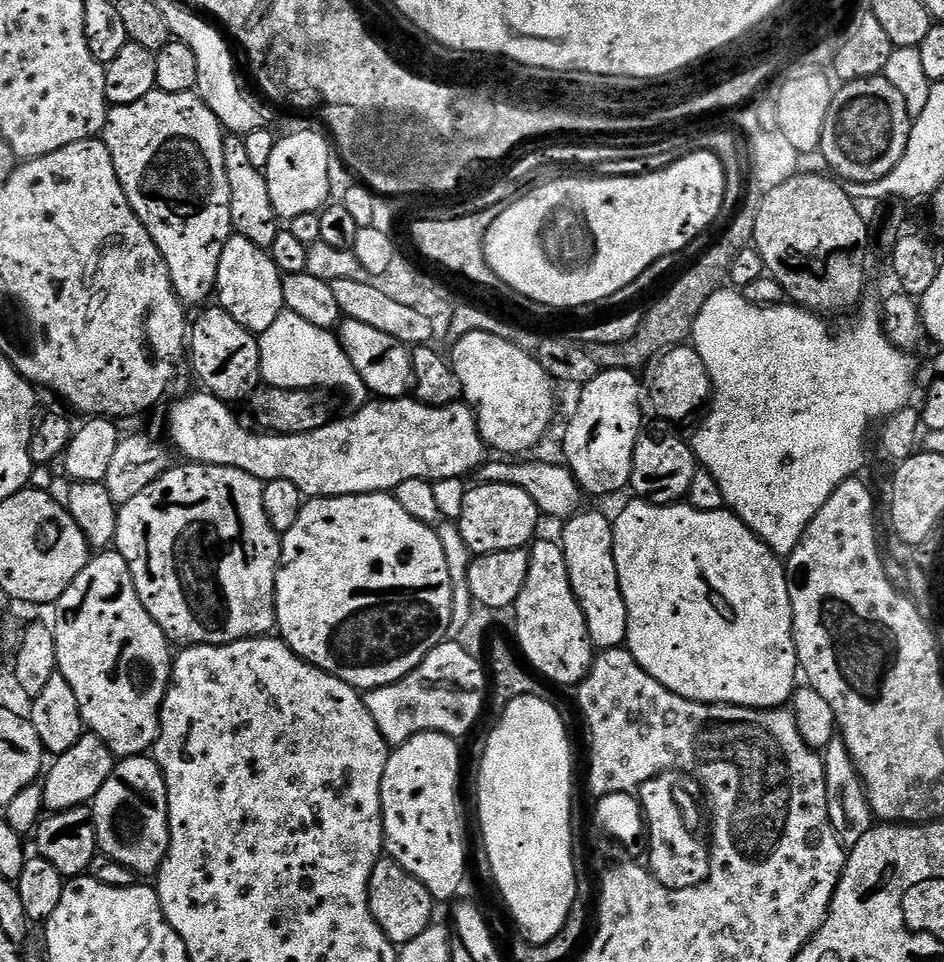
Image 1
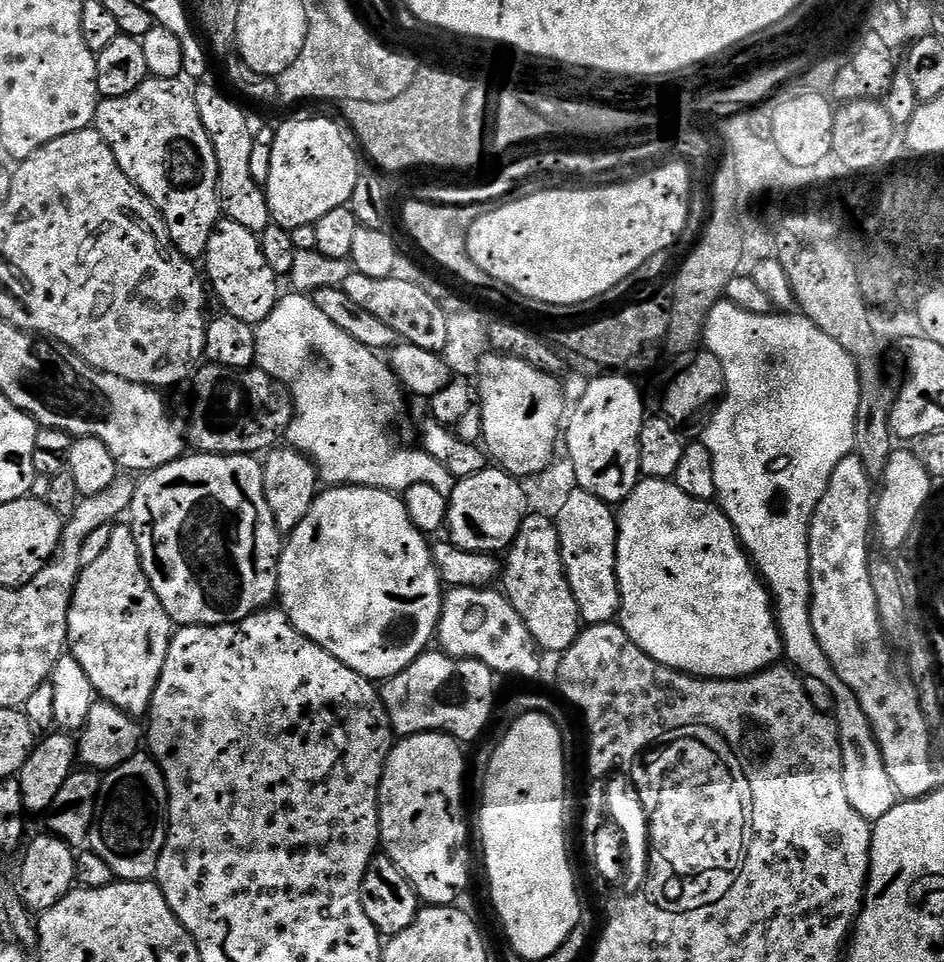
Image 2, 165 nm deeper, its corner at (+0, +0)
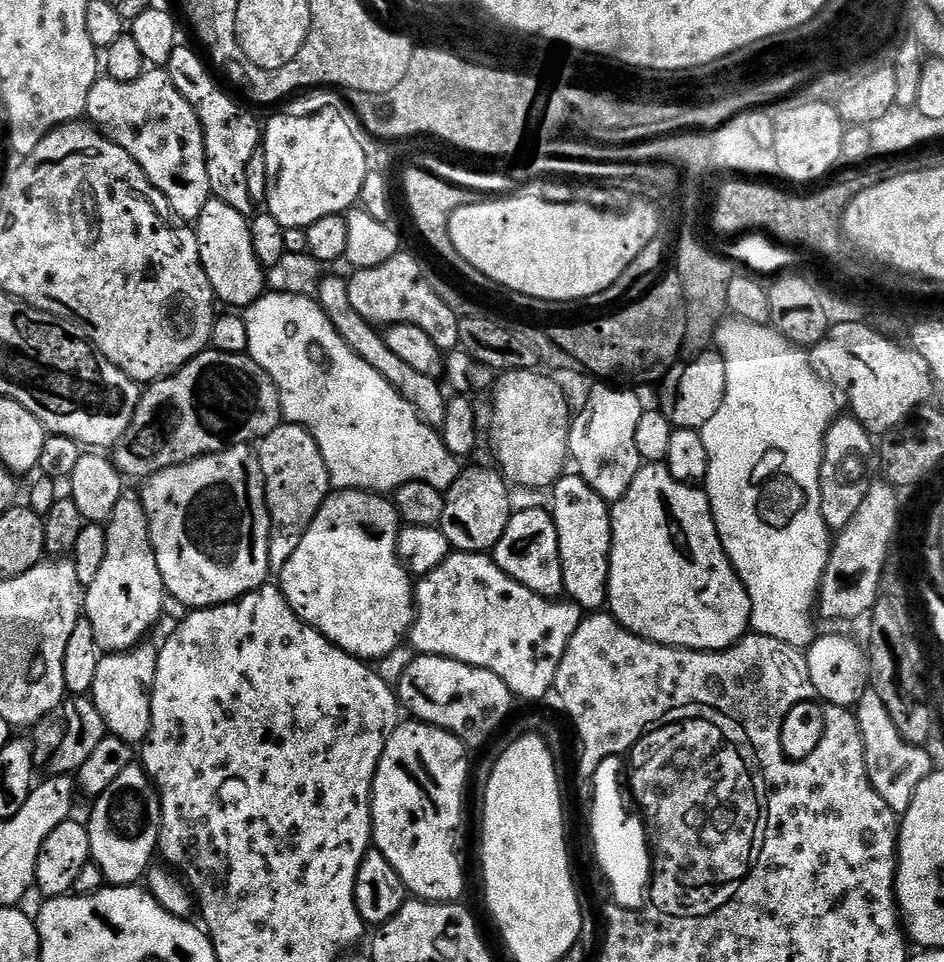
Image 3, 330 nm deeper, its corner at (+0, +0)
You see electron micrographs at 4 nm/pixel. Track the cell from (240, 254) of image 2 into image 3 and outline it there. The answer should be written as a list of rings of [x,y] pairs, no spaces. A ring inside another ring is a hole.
[[[213,198],[206,202],[202,214],[198,214],[194,227],[198,254],[202,258],[213,297],[219,303],[221,300],[232,307],[229,309],[243,310],[265,295],[266,269],[258,262],[258,254],[254,254],[254,242],[250,242],[249,217],[238,214],[238,210],[226,206],[226,202]]]

